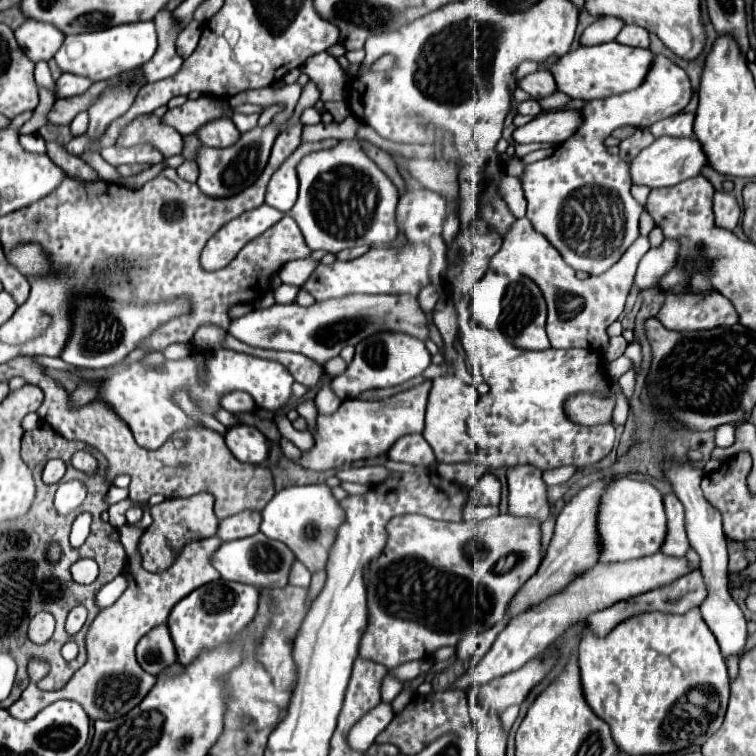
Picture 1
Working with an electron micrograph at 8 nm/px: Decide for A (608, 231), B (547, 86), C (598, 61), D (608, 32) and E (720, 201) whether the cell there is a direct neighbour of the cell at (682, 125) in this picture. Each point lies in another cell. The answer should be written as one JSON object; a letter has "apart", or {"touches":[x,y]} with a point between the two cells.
{"A":{"touches":[664,118]},"B":"apart","C":"apart","D":"apart","E":"apart"}

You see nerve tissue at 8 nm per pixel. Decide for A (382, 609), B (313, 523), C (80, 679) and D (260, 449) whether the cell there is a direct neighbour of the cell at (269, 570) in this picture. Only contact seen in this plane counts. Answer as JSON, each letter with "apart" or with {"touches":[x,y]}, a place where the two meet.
{"A":"apart","B":{"touches":[280,541]},"C":{"touches":[211,563]},"D":"apart"}

